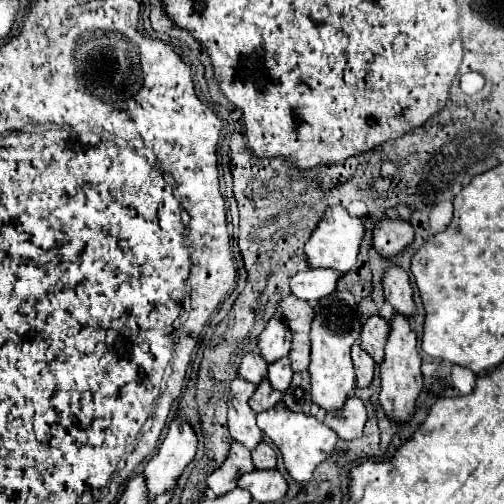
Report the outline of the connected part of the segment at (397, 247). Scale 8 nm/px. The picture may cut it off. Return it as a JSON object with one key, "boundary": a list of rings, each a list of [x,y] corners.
{"boundary":[[[385,216],[381,224],[373,230],[373,248],[383,258],[395,258],[413,242],[413,238],[415,232],[409,222],[391,220]]]}

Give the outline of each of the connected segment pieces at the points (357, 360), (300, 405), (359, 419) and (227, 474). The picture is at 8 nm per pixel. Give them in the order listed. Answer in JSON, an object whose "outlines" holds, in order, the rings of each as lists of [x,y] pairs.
{"outlines":[[[[359,342],[353,344],[353,350],[351,350],[351,356],[353,356],[353,364],[355,364],[355,374],[357,374],[357,386],[359,388],[365,388],[371,384],[373,380],[373,370],[375,370],[375,360],[361,348]]],[[[297,372],[293,374],[293,380],[289,388],[283,392],[283,402],[289,410],[303,412],[303,414],[317,414],[319,406],[311,402],[311,388],[309,388],[309,372]]],[[[357,396],[347,398],[345,406],[339,412],[327,412],[327,416],[325,416],[325,424],[341,440],[361,438],[365,422],[367,422],[367,410],[365,410],[363,400],[359,400]]],[[[233,444],[233,448],[229,450],[229,458],[223,462],[223,466],[219,470],[215,470],[209,478],[207,478],[207,486],[217,494],[227,494],[229,490],[237,488],[237,480],[247,474],[253,472],[253,460],[251,460],[251,452],[241,446],[241,444]]]]}

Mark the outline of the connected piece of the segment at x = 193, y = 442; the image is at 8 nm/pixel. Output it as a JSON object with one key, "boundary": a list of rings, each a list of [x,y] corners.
{"boundary":[[[181,414],[173,418],[169,424],[167,436],[161,442],[157,454],[149,458],[143,466],[143,474],[147,478],[149,500],[169,490],[177,478],[183,474],[185,466],[195,458],[197,452],[197,434]]]}

